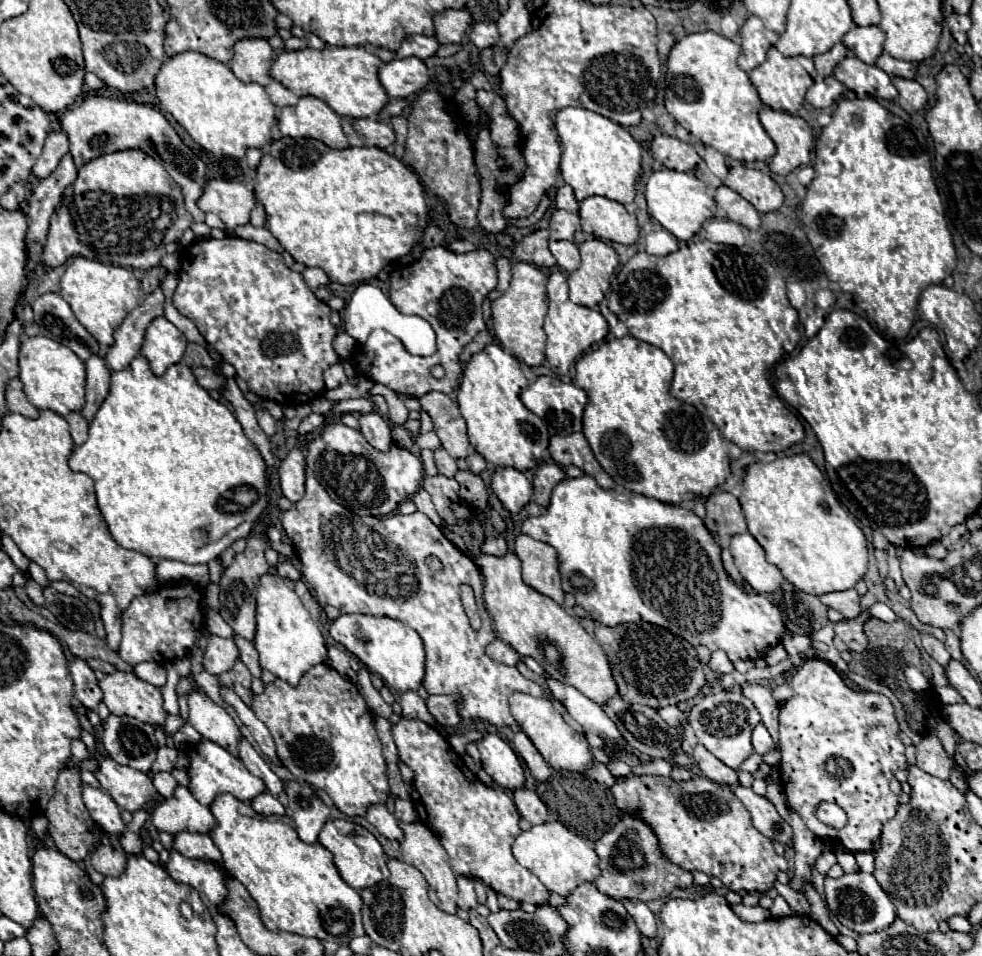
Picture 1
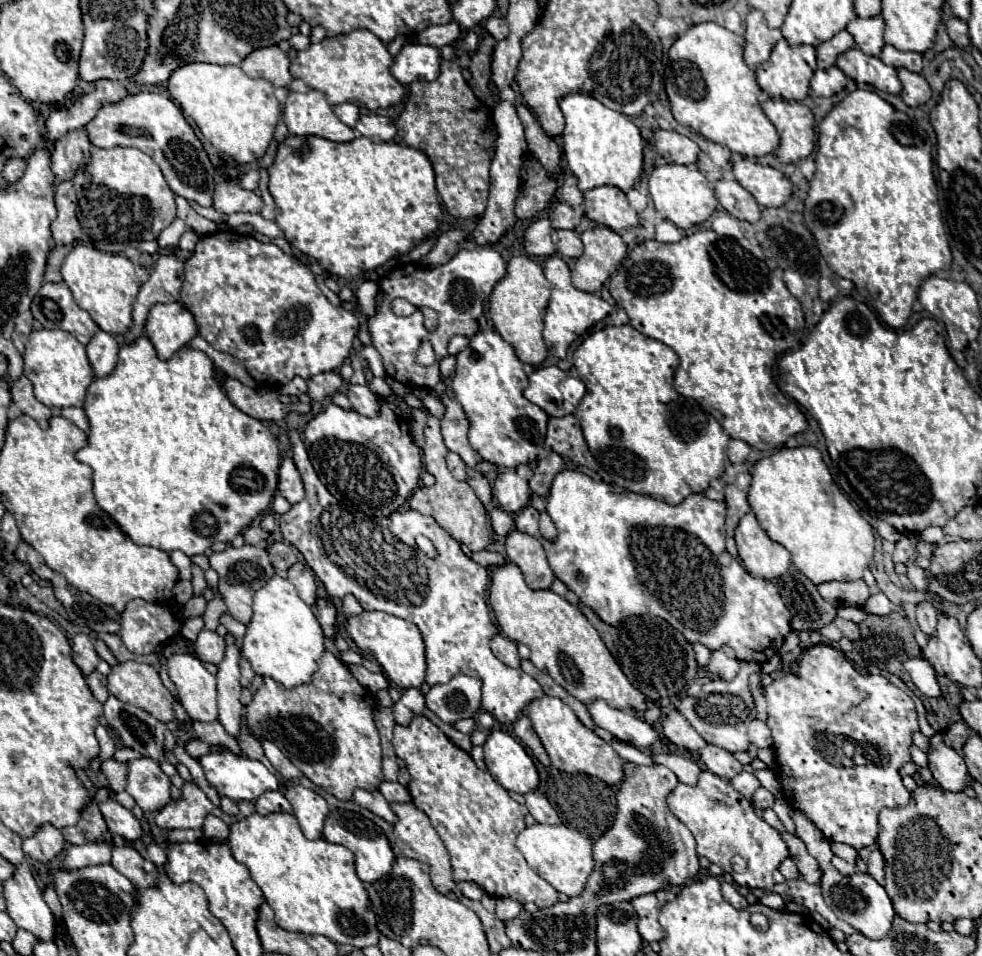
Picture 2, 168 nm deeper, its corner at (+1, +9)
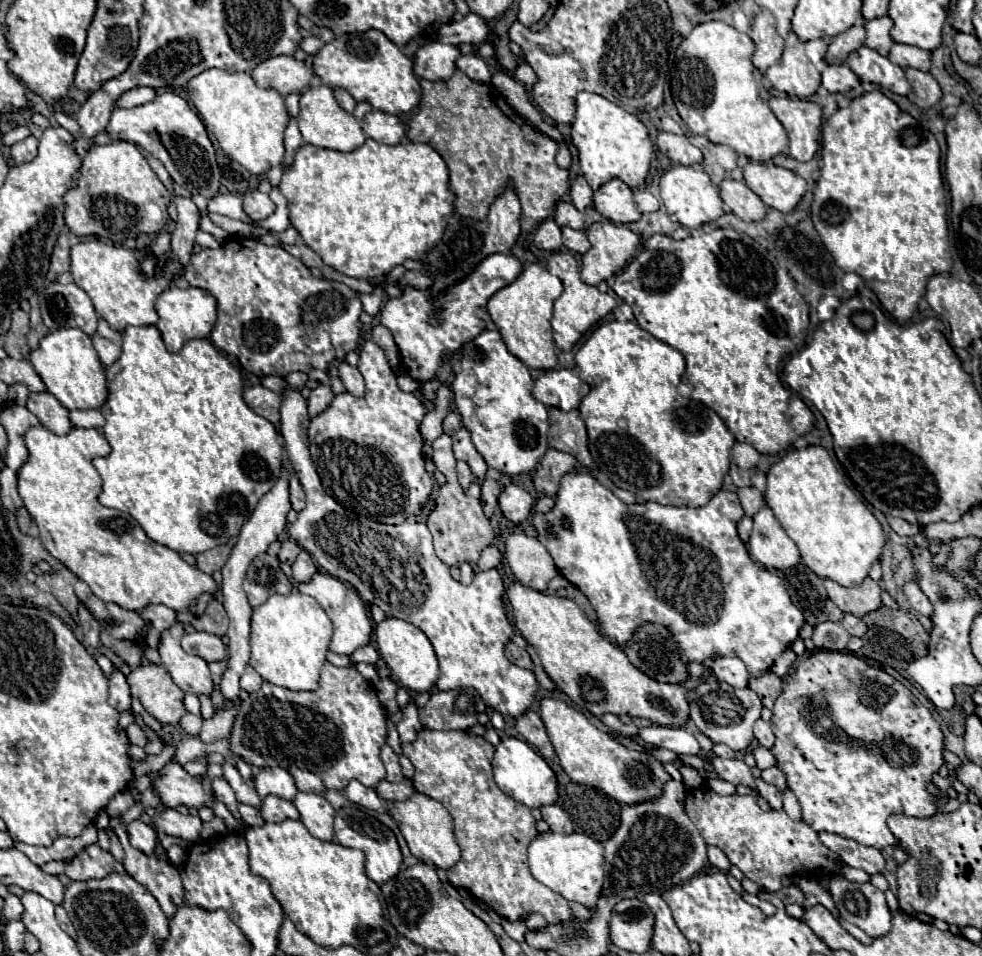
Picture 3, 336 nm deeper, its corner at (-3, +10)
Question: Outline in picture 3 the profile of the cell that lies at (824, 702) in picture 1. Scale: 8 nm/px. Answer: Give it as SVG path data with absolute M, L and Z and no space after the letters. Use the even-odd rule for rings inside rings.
M819 650L811 654L809 658L801 660L793 674L783 678L783 690L779 692L775 706L773 706L773 718L771 726L775 732L775 746L771 748L773 756L777 758L777 766L783 770L787 778L787 788L797 796L801 810L803 810L803 820L817 832L833 832L843 838L851 838L859 844L873 846L873 848L885 848L885 846L895 846L895 836L887 828L887 816L891 814L905 814L905 816L915 816L915 818L925 818L935 814L935 804L933 796L925 790L925 784L931 780L931 776L939 770L943 764L943 732L939 722L931 716L931 712L907 690L899 680L889 676L881 668L871 668L867 666L861 658L857 658L851 652L833 652L833 650Z

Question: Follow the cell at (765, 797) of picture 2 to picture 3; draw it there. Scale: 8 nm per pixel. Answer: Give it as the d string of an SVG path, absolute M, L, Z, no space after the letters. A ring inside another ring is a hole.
M757 778L757 780L755 780L755 784L757 784L759 794L761 794L761 796L769 802L769 806L771 806L771 808L775 808L775 810L781 810L781 808L783 808L783 802L781 802L781 792L779 792L775 786L771 786L771 784L763 782L761 778Z

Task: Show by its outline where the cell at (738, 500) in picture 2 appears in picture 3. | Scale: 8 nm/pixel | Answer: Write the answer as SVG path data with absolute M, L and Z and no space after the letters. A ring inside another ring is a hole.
M739 488L737 496L739 496L739 502L745 510L745 516L753 516L757 510L761 510L765 506L763 494L757 488Z

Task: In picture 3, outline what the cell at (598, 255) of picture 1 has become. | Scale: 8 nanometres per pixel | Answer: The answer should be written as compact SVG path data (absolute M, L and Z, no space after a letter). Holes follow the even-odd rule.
M595 222L587 228L591 248L581 258L581 280L597 286L622 271L635 257L639 236L627 226L613 222Z

